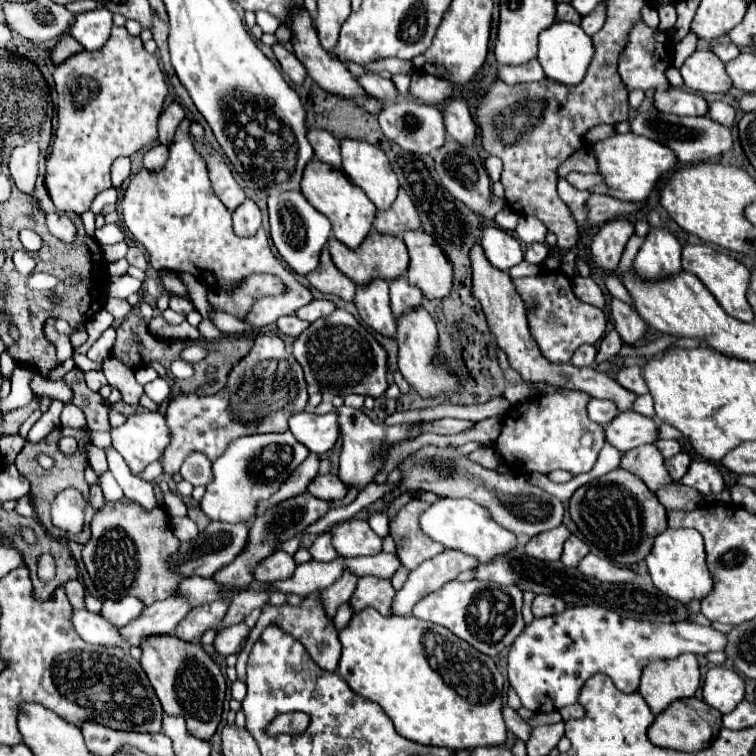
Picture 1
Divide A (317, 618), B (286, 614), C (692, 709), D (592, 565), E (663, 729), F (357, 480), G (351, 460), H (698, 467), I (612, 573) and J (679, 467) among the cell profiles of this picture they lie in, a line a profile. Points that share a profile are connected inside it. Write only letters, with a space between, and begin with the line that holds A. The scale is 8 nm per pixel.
A B
C E
D I
F G
H
J

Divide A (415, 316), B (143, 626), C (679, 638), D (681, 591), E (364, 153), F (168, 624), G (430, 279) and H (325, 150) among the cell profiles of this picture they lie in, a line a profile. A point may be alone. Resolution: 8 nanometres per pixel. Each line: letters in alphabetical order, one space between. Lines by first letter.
A
B F
C
D
E
G
H

